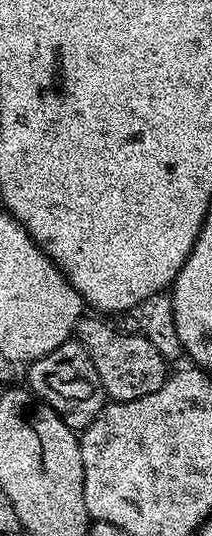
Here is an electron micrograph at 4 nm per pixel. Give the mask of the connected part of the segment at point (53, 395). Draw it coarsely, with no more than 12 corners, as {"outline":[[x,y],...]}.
{"outline":[[77,339],[29,362],[25,384],[75,431],[108,398]]}

